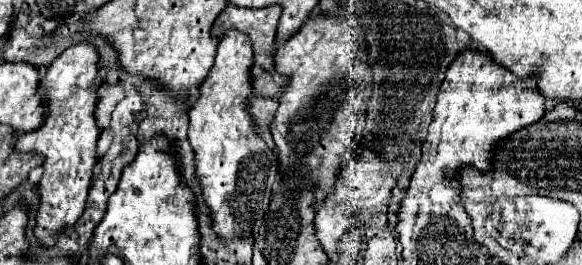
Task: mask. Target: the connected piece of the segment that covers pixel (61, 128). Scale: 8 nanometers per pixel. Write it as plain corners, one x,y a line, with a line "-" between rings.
74,43
62,51
46,69
40,93
48,103
46,121
40,129
18,135
16,151
38,151
44,155
44,175
40,179
40,209
36,217
36,237
44,247
52,247
64,227
76,223
84,211
92,173
96,165
96,143
100,129
94,117
98,101
98,51
90,43

